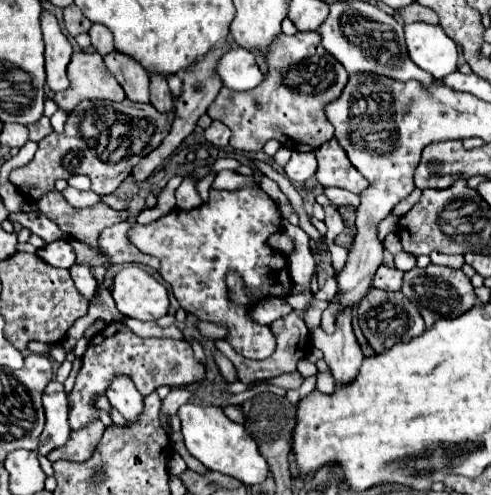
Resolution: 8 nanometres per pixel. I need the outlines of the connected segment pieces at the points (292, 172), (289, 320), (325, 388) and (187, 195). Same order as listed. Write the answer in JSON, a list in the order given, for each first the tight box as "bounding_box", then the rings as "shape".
[{"bounding_box":[285,153,317,181],"shape":[[[293,153],[289,163],[285,165],[285,173],[291,181],[307,181],[317,171],[317,159],[315,153]]]},{"bounding_box":[215,311,309,383],"shape":[[[291,311],[289,315],[285,315],[285,317],[277,319],[277,321],[273,321],[273,323],[271,323],[271,331],[273,331],[273,335],[277,337],[277,349],[275,349],[275,353],[273,353],[271,357],[267,357],[267,359],[263,359],[263,361],[247,361],[247,359],[243,359],[239,353],[235,353],[227,341],[223,341],[223,339],[215,341],[217,349],[219,349],[227,359],[231,359],[231,363],[237,367],[239,379],[241,379],[243,383],[253,383],[255,379],[273,379],[273,377],[277,377],[277,375],[281,375],[281,373],[293,373],[297,361],[307,355],[309,331],[307,331],[307,327],[305,327],[305,321],[303,321],[295,311]]]},{"bounding_box":[315,373,335,393],"shape":[[[321,373],[319,379],[317,379],[317,385],[315,385],[321,393],[331,393],[333,387],[335,387],[335,379],[331,373]]]},{"bounding_box":[175,171,203,209],"shape":[[[193,171],[185,175],[183,183],[175,191],[175,197],[177,197],[179,209],[195,209],[195,207],[199,207],[199,203],[203,203],[201,195],[197,191],[197,179],[193,177]]]}]

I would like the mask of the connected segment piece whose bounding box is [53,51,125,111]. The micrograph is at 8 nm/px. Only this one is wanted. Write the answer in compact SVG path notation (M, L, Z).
M75 51L71 63L67 65L67 77L71 85L65 91L53 95L55 103L65 111L73 111L83 99L125 99L123 87L107 71L103 57L99 53Z

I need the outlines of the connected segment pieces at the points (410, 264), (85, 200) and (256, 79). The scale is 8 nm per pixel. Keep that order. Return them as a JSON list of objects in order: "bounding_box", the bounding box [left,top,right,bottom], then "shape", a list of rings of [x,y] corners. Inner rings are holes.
[{"bounding_box":[395,251,415,271],"shape":[[[405,251],[395,255],[395,267],[401,271],[409,271],[415,267],[415,255],[407,255]]]},{"bounding_box":[63,187,101,207],"shape":[[[67,187],[63,191],[63,197],[73,205],[73,207],[87,207],[87,205],[95,205],[101,201],[101,197],[93,191],[79,191],[73,187]]]},{"bounding_box":[215,45,263,91],"shape":[[[239,45],[229,47],[229,51],[221,55],[215,71],[221,77],[223,85],[235,91],[253,89],[263,81],[263,73],[255,63],[253,53]]]}]

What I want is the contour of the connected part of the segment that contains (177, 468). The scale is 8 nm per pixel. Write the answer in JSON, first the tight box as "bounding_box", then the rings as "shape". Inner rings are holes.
{"bounding_box":[169,453,187,475],"shape":[[[171,453],[171,457],[169,457],[169,473],[171,475],[181,475],[185,469],[187,469],[187,465],[181,459],[181,455],[179,453]]]}

